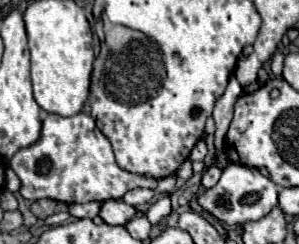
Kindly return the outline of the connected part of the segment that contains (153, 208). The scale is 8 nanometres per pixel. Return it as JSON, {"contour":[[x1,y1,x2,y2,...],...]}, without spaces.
{"contour":[[164,196,164,198,160,198,160,200,156,200,154,204,150,204,150,210,148,210,148,220,150,220,150,224,152,226,158,226,158,224,164,224,166,220,168,220,168,216,170,216,170,198,168,196]]}

